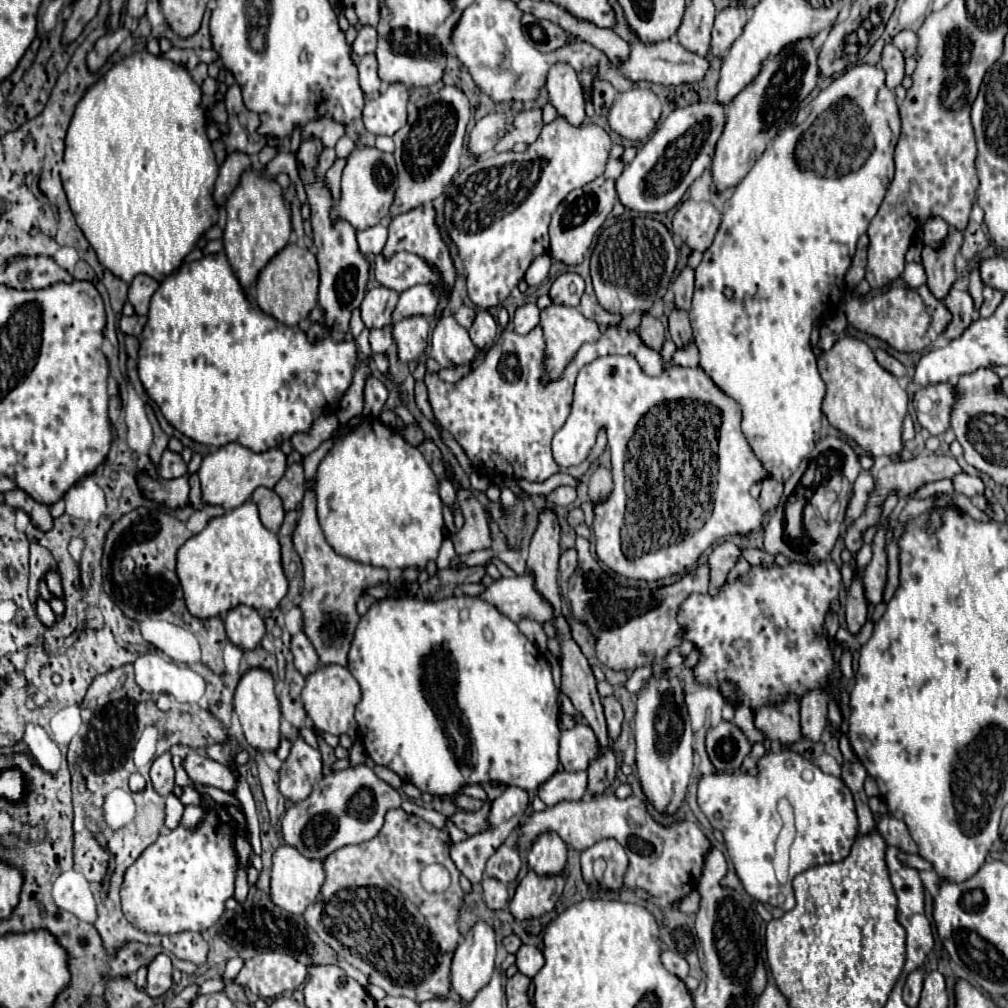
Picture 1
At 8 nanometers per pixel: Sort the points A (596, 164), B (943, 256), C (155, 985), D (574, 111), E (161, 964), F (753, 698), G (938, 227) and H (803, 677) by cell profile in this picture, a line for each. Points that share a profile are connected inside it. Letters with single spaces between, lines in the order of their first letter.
A
B
C E
D
F H
G

